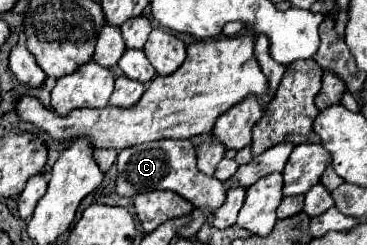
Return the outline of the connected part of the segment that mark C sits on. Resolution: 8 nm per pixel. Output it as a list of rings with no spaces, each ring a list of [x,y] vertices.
[[[152,141],[136,147],[126,147],[116,157],[116,169],[116,193],[120,197],[134,197],[156,189],[168,189],[186,197],[194,207],[200,207],[208,217],[212,217],[212,213],[226,199],[222,181],[198,171],[196,147],[192,145],[192,141]]]

